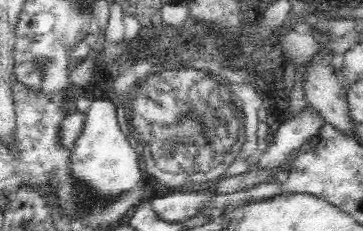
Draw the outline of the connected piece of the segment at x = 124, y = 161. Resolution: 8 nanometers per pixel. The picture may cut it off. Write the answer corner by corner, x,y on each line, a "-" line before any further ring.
108,99
92,100
85,114
82,131
72,145
71,173
82,186
88,186
94,194
102,198
130,191
145,176
140,171
140,159
136,157
136,151
132,151
126,135
118,127
114,106
116,104
112,105

